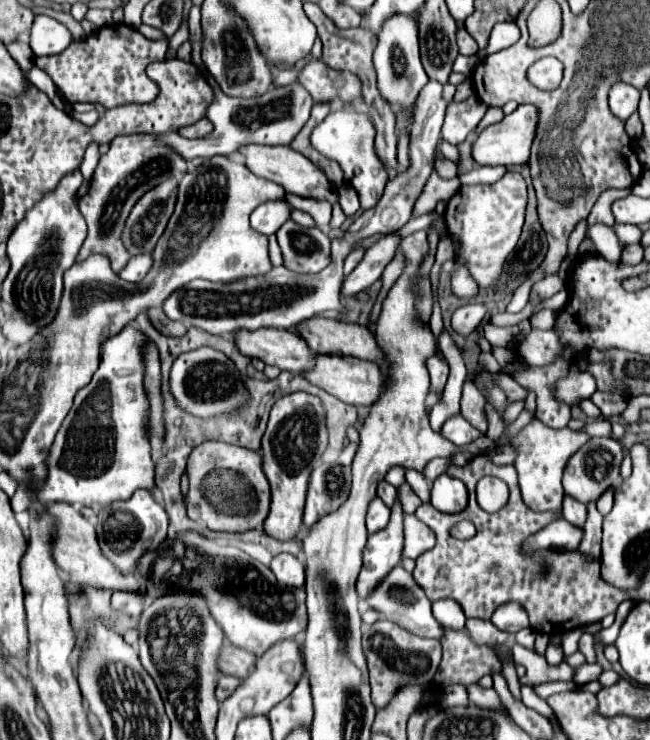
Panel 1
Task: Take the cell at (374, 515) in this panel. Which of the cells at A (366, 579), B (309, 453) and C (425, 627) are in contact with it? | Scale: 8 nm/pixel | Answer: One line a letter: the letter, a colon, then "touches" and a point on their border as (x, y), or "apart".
A: touches (385, 526)
B: apart
C: apart

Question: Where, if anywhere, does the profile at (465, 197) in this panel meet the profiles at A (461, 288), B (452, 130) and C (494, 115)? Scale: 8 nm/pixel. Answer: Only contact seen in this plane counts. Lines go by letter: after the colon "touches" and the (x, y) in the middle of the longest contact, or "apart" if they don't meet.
A: touches (470, 272)
B: apart
C: apart

